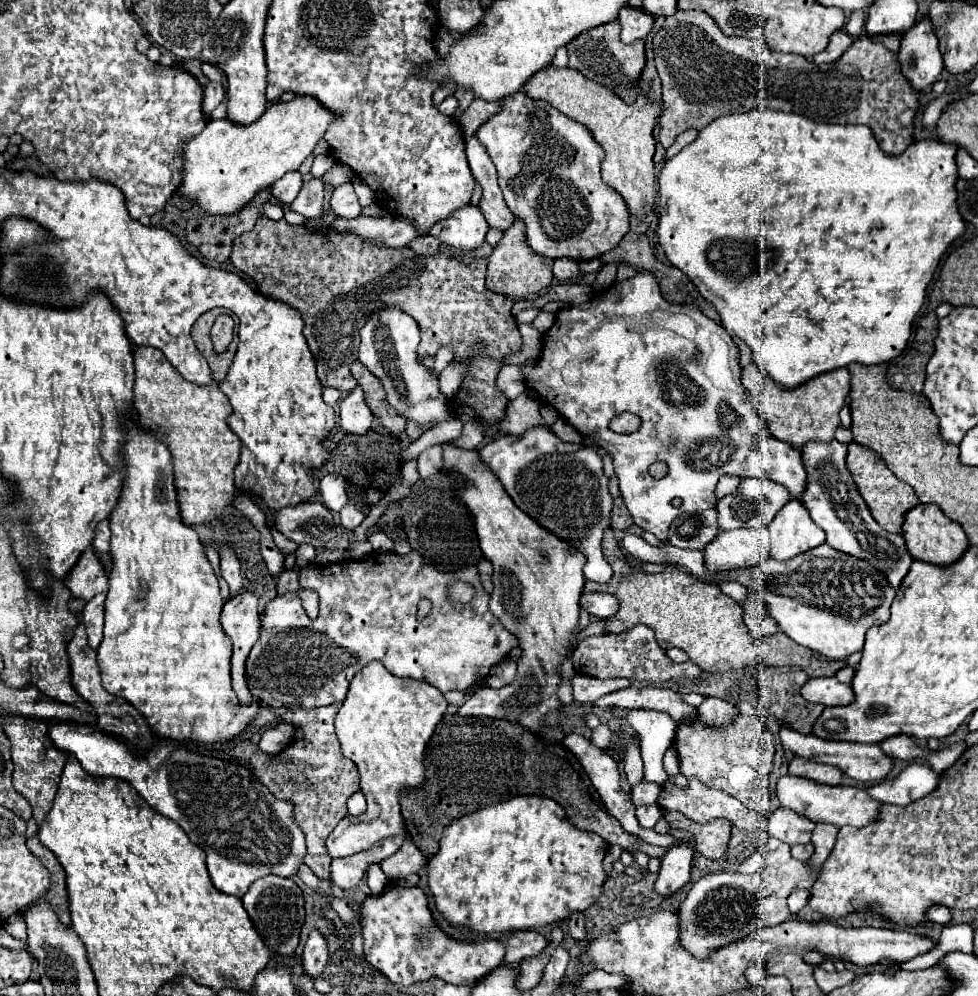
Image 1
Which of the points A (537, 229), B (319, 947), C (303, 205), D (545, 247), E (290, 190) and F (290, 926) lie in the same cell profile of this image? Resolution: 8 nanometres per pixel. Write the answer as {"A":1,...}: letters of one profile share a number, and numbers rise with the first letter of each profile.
{"A":1,"B":2,"C":3,"D":1,"E":4,"F":5}

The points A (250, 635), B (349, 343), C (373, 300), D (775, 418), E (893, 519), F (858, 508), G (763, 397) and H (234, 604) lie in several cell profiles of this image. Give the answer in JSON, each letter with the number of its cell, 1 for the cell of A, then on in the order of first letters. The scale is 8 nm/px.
{"A":1,"B":2,"C":2,"D":3,"E":4,"F":5,"G":3,"H":1}

